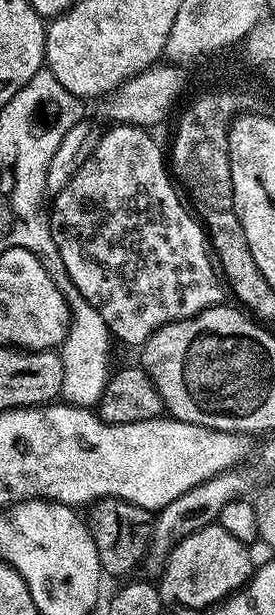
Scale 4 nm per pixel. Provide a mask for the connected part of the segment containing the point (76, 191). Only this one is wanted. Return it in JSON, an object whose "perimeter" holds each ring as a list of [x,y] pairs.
{"perimeter":[[[118,123],[109,127],[106,133],[104,130],[98,136],[95,151],[91,151],[87,163],[83,163],[83,167],[79,167],[79,171],[75,171],[71,183],[67,183],[67,187],[63,187],[63,191],[59,191],[59,195],[52,198],[53,210],[48,210],[47,213],[49,230],[53,236],[55,247],[63,259],[63,264],[67,266],[67,275],[71,275],[75,287],[82,292],[84,299],[93,304],[99,313],[103,315],[103,320],[112,336],[118,342],[121,340],[125,345],[144,346],[149,338],[157,334],[164,325],[177,325],[180,322],[188,321],[189,318],[202,313],[204,309],[210,309],[212,305],[222,304],[223,301],[223,297],[221,297],[223,281],[215,268],[215,261],[211,256],[206,230],[197,217],[195,219],[189,214],[188,207],[181,205],[182,194],[179,192],[170,170],[167,168],[166,154],[165,157],[161,154],[161,149],[157,146],[156,139],[149,133],[152,132],[148,128],[139,125]]]}

